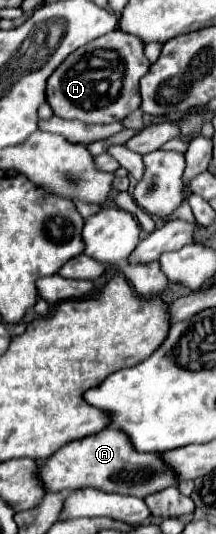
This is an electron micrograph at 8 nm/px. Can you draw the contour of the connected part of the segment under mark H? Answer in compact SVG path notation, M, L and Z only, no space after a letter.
M114 30L72 52L48 78L46 100L54 116L82 120L86 124L110 124L124 120L140 106L138 82L150 68L142 50L144 44L136 36Z

